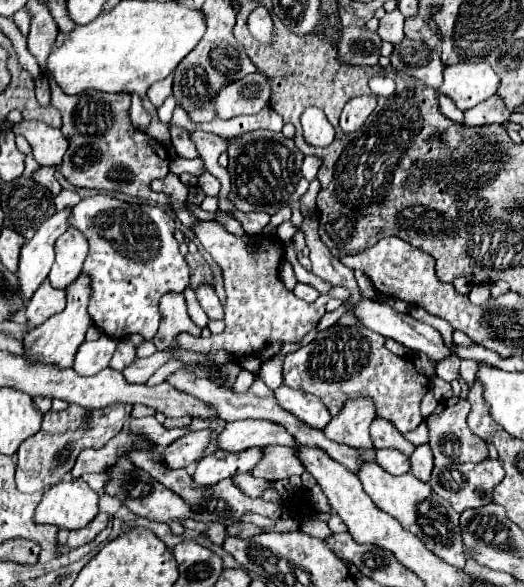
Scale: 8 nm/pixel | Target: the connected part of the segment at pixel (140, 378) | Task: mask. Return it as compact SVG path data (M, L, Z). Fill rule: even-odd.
M156 352L150 358L138 358L134 360L132 366L128 366L122 374L128 382L136 382L142 384L146 382L162 364L166 364L168 360L174 360L174 356L170 356L170 352Z

